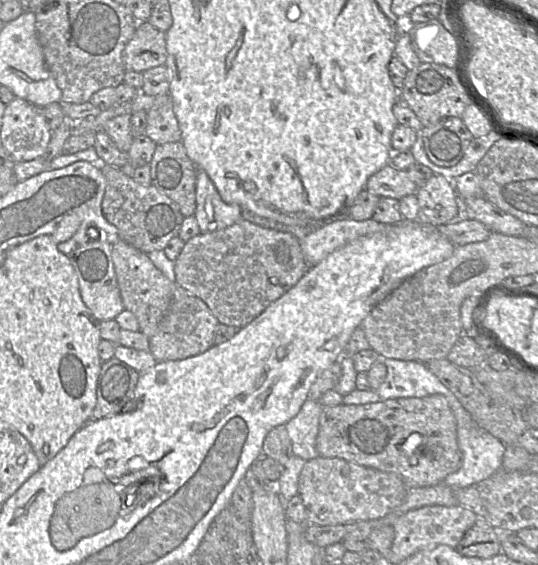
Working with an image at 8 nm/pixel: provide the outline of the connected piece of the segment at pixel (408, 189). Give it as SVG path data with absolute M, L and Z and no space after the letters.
M389 163L369 177L365 189L379 197L390 197L400 200L406 195L416 194L418 187L408 177L406 170L397 169Z

